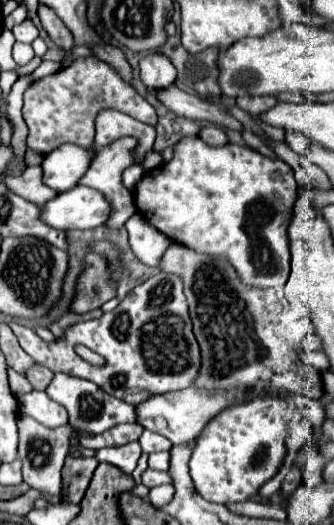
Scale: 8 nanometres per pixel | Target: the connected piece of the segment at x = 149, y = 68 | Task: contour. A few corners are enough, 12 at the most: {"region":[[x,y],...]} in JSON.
{"region":[[161,53],[139,61],[139,79],[149,91],[167,89],[175,67]]}

